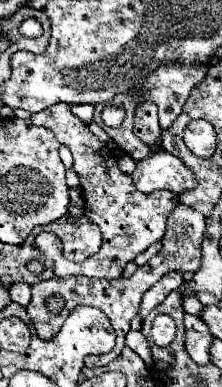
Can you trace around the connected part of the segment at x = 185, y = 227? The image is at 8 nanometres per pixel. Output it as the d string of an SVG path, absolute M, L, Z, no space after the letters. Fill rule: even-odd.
M177 205L177 209L169 215L169 221L167 221L167 233L163 237L163 247L161 251L145 265L141 265L131 277L117 277L113 281L109 279L87 279L87 277L51 277L47 281L41 281L41 283L35 283L31 289L33 289L33 295L31 295L31 303L27 307L27 313L33 321L33 327L37 329L39 337L53 337L65 317L77 307L77 305L93 305L93 307L99 307L103 309L103 313L107 315L107 319L111 321L115 333L117 333L117 343L113 347L111 353L107 355L97 355L97 357L85 357L85 367L103 367L107 365L109 361L113 361L125 347L125 335L127 331L131 329L129 323L131 319L137 315L139 311L139 303L141 303L141 297L143 293L153 285L157 283L167 271L179 271L179 273L185 273L185 271L197 271L201 267L201 243L203 243L203 235L205 235L205 217L201 213L195 213L193 209L185 209L183 205ZM49 295L61 295L65 297L65 309L61 315L51 315L45 307L45 299Z

